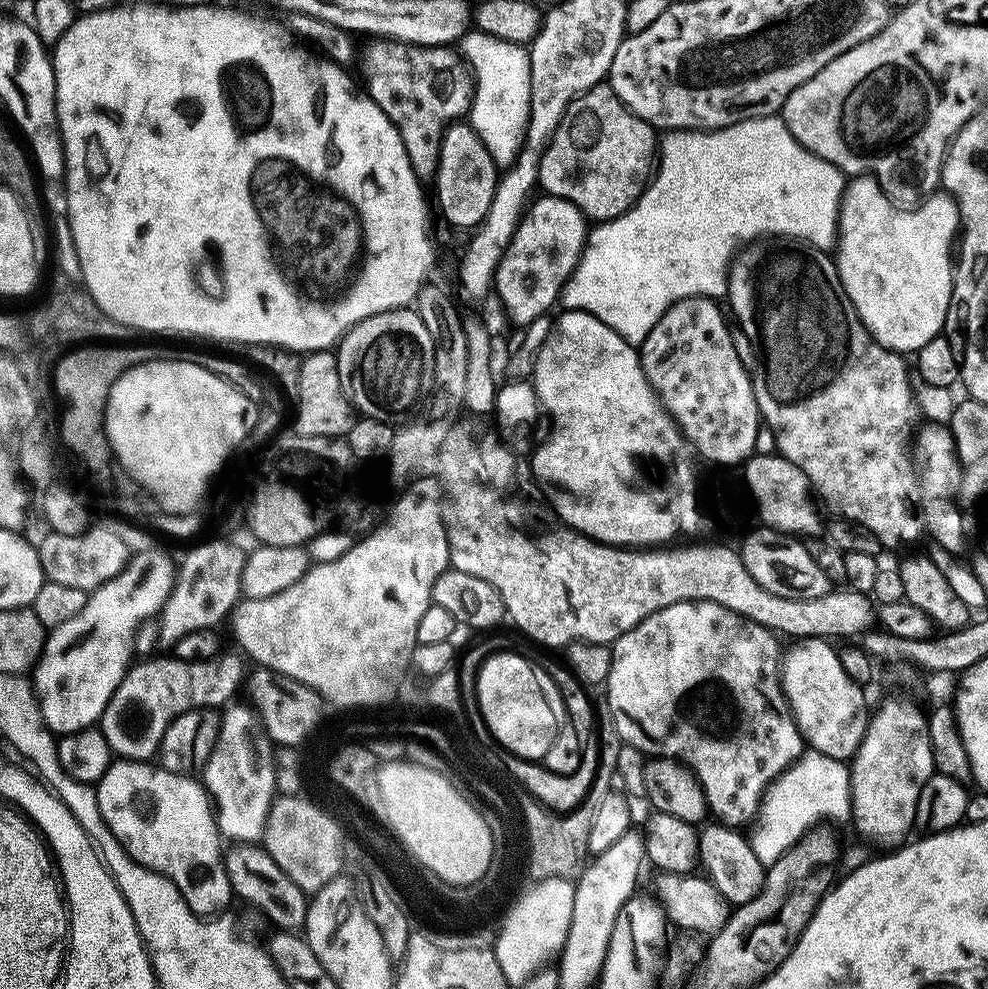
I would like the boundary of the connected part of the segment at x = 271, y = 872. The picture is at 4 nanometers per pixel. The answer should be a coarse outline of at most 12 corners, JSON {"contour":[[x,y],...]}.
{"contour":[[259,845],[224,852],[232,891],[296,932],[309,897]]}

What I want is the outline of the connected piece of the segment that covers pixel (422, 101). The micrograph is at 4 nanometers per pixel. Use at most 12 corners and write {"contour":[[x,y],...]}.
{"contour":[[376,42],[367,95],[421,181],[469,115],[474,80],[451,47]]}

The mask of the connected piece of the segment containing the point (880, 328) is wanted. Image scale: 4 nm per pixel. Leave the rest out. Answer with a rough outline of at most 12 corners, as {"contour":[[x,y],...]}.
{"contour":[[847,181],[836,269],[876,288],[884,348],[915,354],[953,307],[960,212]]}

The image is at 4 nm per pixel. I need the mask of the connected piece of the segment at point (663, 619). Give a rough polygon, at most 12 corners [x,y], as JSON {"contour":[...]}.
{"contour":[[705,600],[611,645],[625,745],[725,825],[806,748],[777,633]]}

